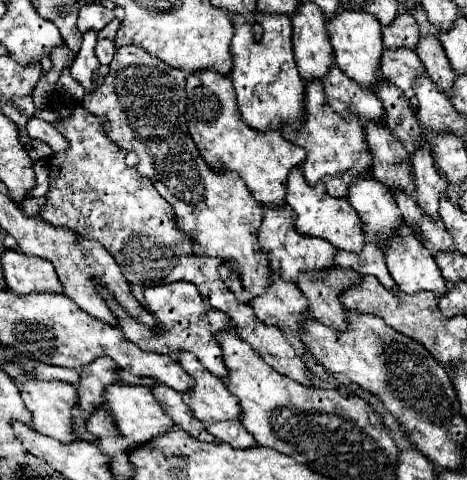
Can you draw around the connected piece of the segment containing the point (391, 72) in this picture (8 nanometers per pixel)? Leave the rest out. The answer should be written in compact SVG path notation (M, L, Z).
M384 49L380 59L380 73L388 83L400 87L408 97L410 105L416 107L412 85L414 85L414 79L424 73L424 65L412 49L396 49L396 51Z

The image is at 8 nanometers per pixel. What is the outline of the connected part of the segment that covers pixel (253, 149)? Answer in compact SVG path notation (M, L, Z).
M202 69L186 77L186 107L190 113L190 123L202 141L196 143L200 155L206 163L220 171L236 171L254 199L264 205L286 203L286 177L292 167L300 165L306 155L304 149L286 141L278 131L258 131L244 123L230 77L214 71Z

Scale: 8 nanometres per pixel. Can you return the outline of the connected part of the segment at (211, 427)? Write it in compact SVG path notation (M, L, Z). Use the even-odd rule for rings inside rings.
M206 421L206 431L212 433L216 439L240 449L240 447L254 447L256 441L252 435L246 433L246 429L240 425L240 421Z

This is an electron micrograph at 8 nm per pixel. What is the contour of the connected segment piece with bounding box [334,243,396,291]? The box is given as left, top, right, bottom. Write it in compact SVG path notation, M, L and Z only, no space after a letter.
M364 243L364 249L360 253L348 253L348 251L338 249L334 263L342 265L342 267L350 267L360 275L374 275L386 289L396 291L396 285L384 263L382 249L376 243Z

